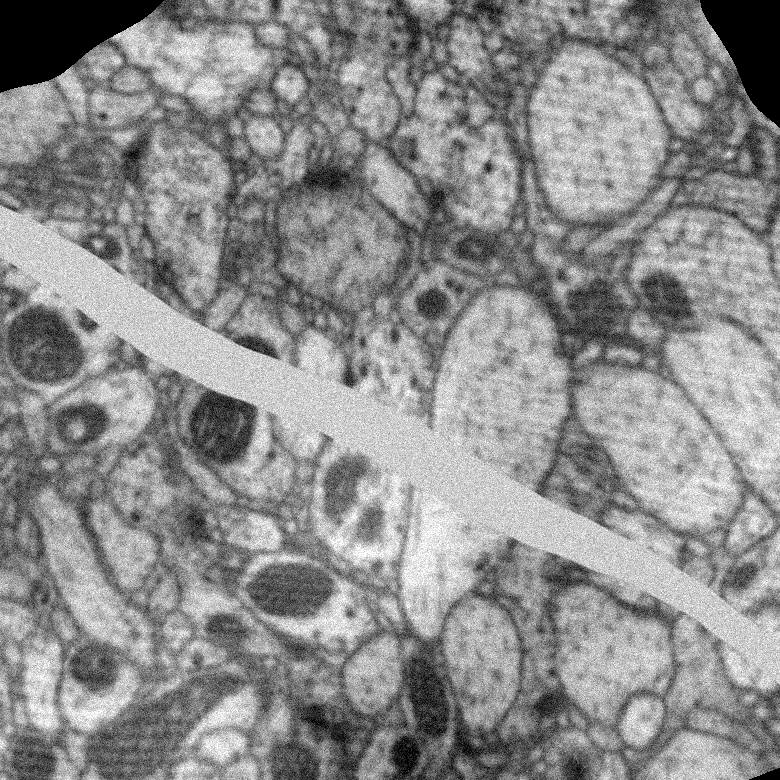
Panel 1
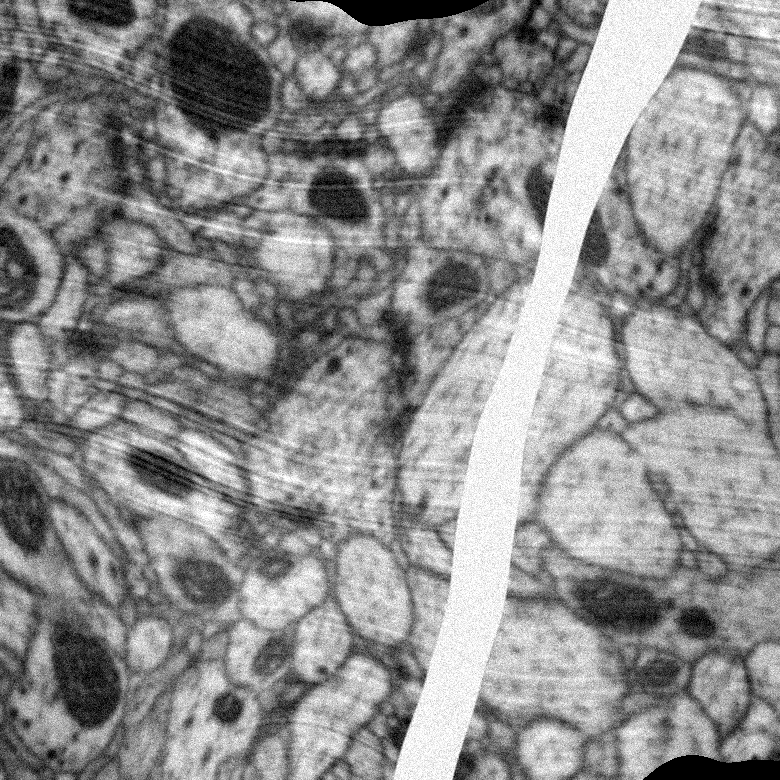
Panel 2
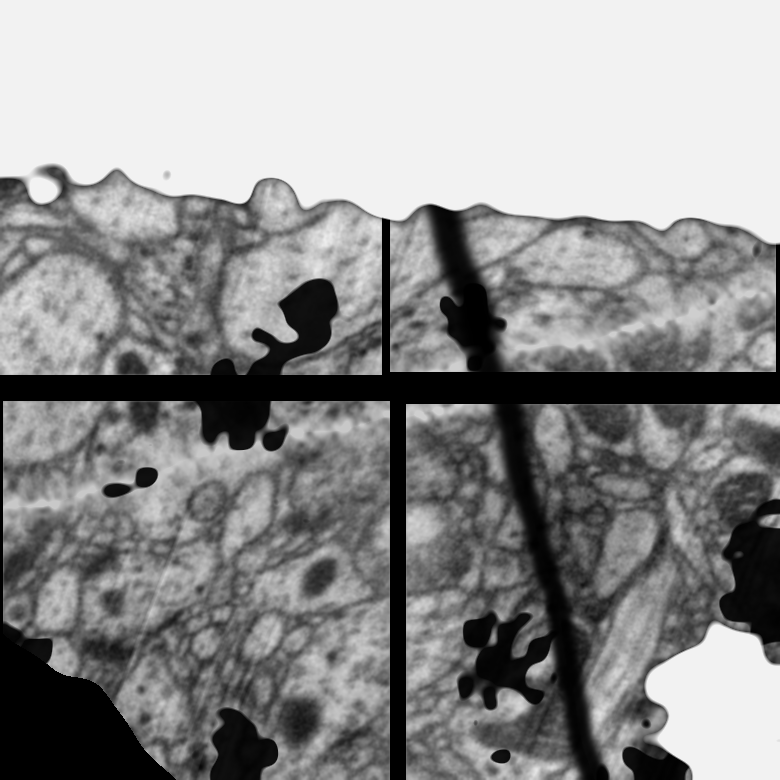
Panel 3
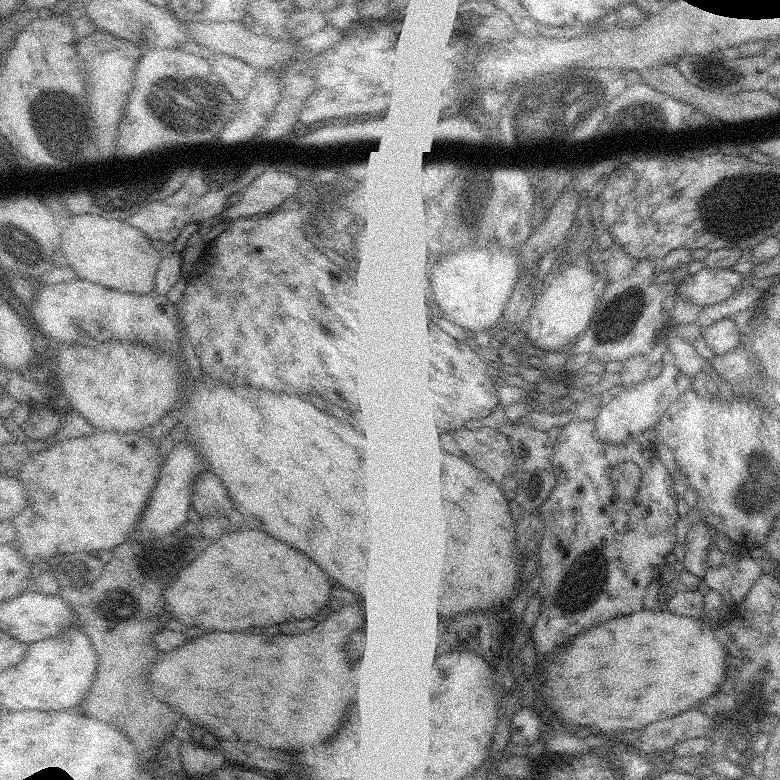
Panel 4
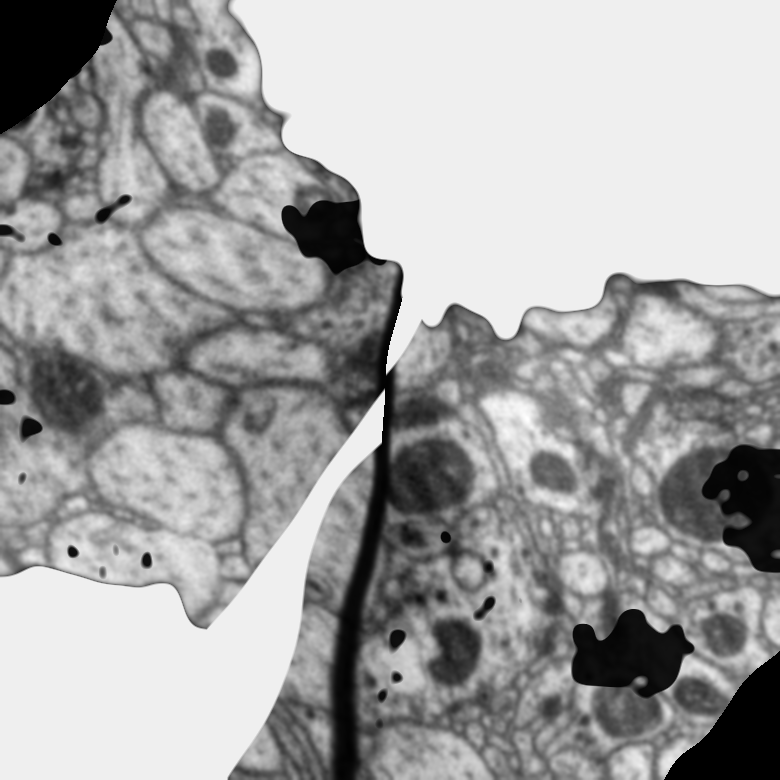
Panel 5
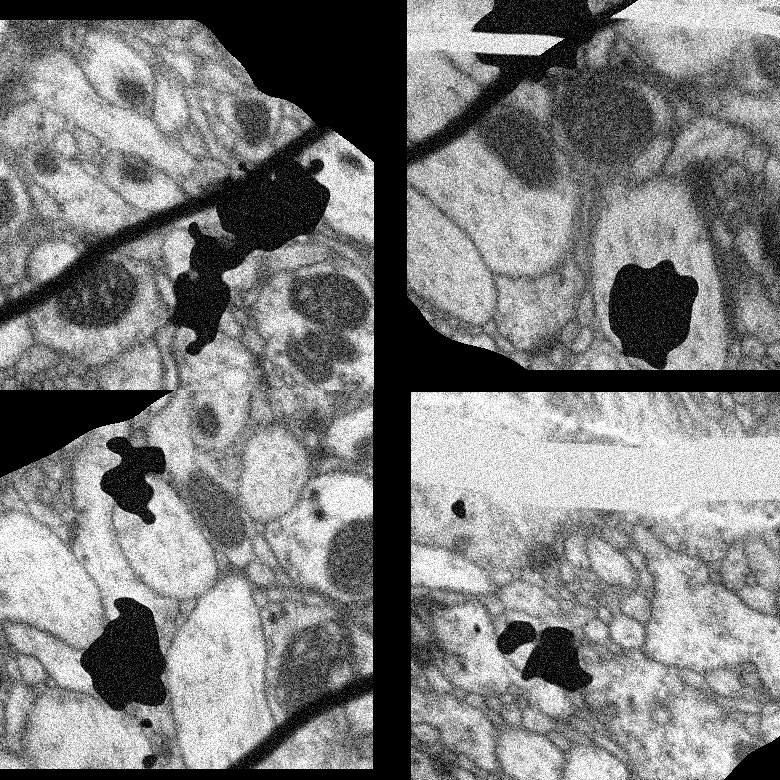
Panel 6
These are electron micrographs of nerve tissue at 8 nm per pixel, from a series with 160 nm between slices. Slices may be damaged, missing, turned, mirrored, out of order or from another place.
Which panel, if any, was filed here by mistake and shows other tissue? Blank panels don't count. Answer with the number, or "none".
none

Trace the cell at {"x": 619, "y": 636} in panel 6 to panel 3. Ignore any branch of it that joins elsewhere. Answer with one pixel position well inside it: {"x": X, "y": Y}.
{"x": 206, "y": 643}

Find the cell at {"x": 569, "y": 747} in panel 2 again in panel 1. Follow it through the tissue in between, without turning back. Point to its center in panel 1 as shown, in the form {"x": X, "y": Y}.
{"x": 640, "y": 722}

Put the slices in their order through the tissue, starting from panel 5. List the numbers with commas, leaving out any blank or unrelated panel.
5, 2, 4, 3, 1, 6

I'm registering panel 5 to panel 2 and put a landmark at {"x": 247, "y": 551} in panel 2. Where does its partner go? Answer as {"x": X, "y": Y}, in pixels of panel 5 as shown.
{"x": 343, "y": 192}

